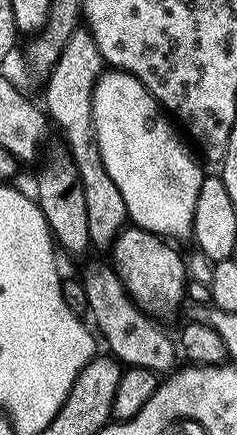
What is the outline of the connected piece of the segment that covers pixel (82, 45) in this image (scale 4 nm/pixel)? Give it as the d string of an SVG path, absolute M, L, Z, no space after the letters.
M77 29L70 41L66 41L62 57L58 57L51 71L47 72L43 106L55 130L57 127L64 134L63 146L67 147L78 169L82 193L86 193L86 225L90 225L90 244L93 248L108 249L129 222L129 217L118 185L110 181L110 173L106 173L106 165L102 165L102 153L96 144L96 130L92 124L92 94L105 67L92 34L86 29Z

